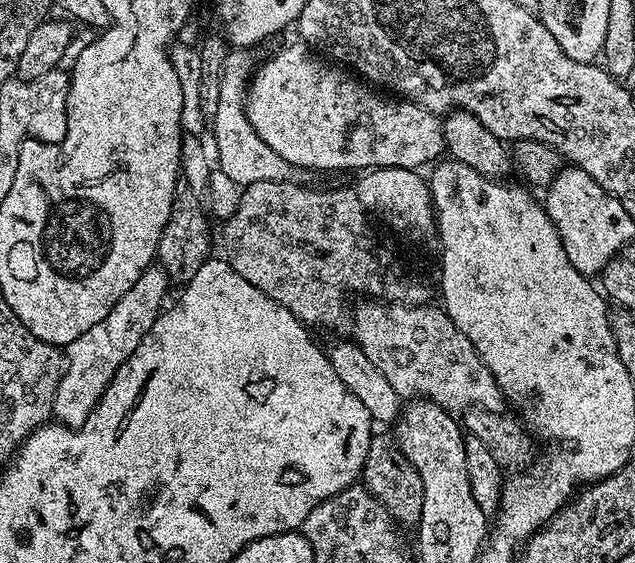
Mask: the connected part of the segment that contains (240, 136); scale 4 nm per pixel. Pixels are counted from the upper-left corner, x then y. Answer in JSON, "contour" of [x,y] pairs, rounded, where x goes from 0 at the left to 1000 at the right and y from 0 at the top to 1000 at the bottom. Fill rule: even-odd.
{"contour":[[[361,83],[354,114],[350,117],[348,151],[345,155],[343,202],[331,224],[332,247],[342,270],[340,291],[345,304],[369,316],[369,323],[380,330],[389,330],[400,323],[425,323],[427,320],[458,321],[463,300],[458,291],[444,282],[413,245],[406,245],[406,231],[394,224],[387,172],[394,137],[405,115],[397,85]],[[340,247],[340,249],[339,249]]]}

